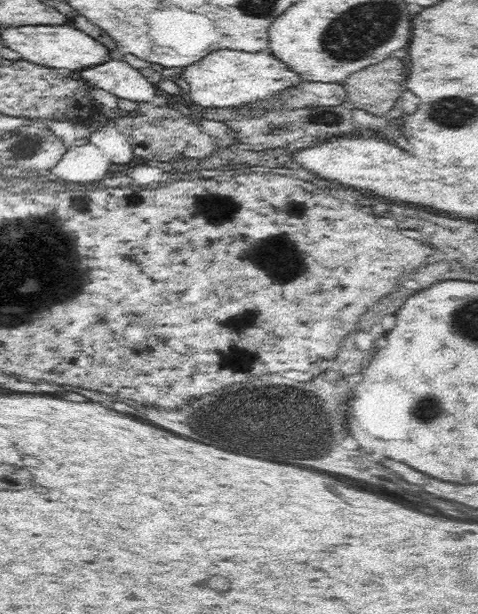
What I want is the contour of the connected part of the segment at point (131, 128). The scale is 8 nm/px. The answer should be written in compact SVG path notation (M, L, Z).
M167 100L140 102L138 105L139 108L135 111L137 116L118 116L112 123L130 141L136 162L204 159L223 146L220 139L200 130L198 122L174 109Z

